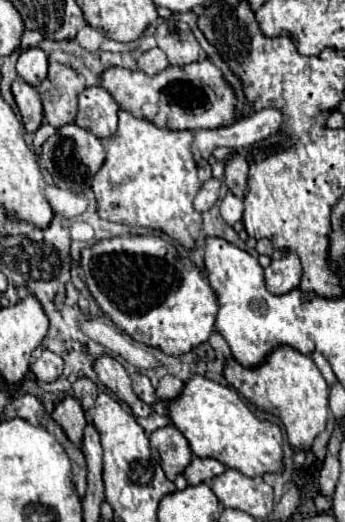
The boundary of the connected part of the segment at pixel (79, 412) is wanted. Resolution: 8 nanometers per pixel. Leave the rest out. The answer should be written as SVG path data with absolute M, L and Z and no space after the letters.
M66 396L52 412L52 418L56 420L56 424L62 426L62 430L66 432L66 436L74 442L80 444L82 442L82 432L86 428L86 416L84 410L80 408L80 402L72 396Z

